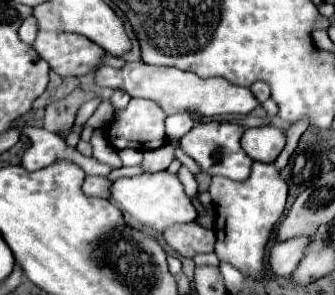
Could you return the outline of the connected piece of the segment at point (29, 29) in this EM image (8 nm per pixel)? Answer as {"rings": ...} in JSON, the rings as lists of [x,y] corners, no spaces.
{"rings":[[[30,16],[30,18],[26,18],[24,22],[22,22],[22,26],[20,26],[20,40],[24,40],[26,44],[32,44],[34,42],[34,38],[36,38],[36,30],[38,30],[38,24],[36,24],[36,18],[34,16]]]}

